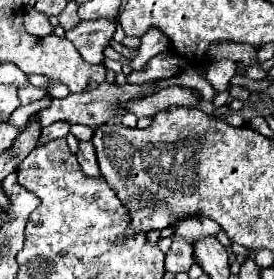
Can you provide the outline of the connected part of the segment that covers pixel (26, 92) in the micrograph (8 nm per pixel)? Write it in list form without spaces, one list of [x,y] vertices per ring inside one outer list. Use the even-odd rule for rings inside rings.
[[[26,84],[26,86],[22,86],[22,88],[18,90],[18,98],[20,98],[22,104],[30,104],[30,102],[34,102],[34,100],[40,100],[40,98],[44,98],[46,94],[48,94],[46,90],[36,88],[36,86],[32,86],[32,84]]]

